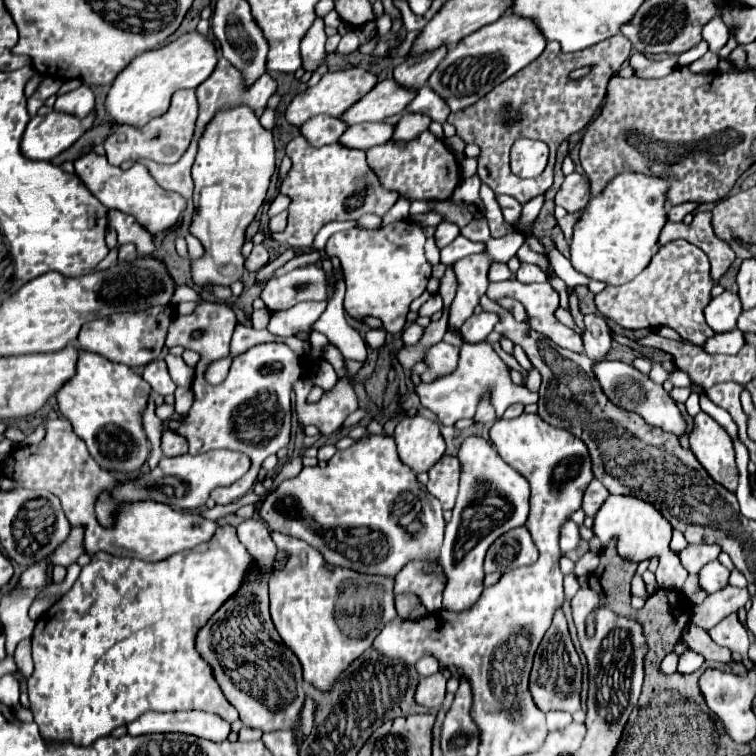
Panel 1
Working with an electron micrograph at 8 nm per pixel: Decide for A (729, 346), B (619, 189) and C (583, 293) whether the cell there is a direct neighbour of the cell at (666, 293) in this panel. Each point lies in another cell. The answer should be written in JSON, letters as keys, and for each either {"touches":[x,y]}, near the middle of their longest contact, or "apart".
{"A":{"touches":[707,339]},"B":{"touches":[639,273]},"C":{"touches":[595,305]}}

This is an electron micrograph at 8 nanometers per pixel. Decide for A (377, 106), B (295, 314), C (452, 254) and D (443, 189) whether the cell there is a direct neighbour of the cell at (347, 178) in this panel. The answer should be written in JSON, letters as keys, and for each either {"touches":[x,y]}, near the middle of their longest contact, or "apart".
{"A":"apart","B":"apart","C":"apart","D":{"touches":[378,176]}}

